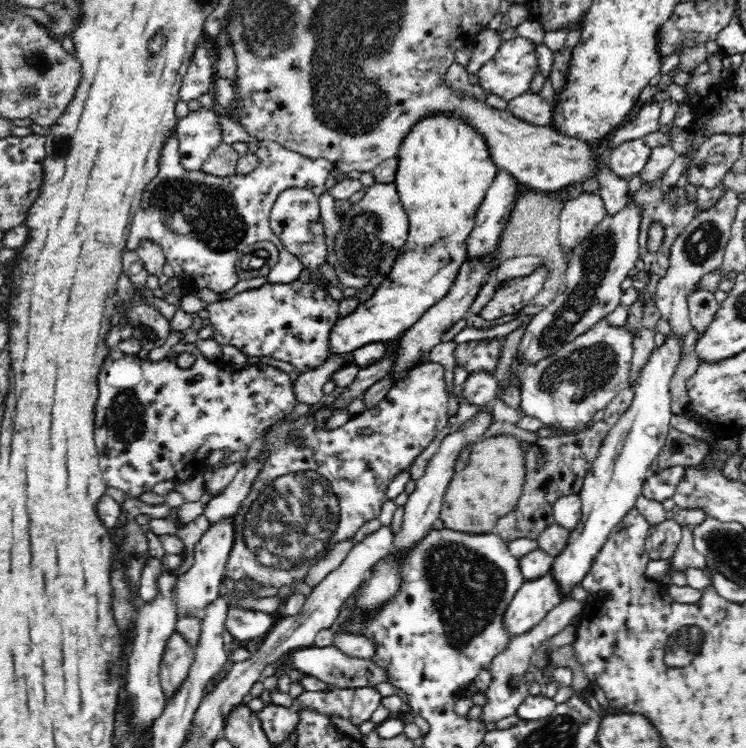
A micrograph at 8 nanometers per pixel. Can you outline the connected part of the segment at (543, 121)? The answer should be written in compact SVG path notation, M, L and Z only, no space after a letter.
M533 91L525 92L507 102L507 108L516 118L530 124L552 125L553 110L548 102Z

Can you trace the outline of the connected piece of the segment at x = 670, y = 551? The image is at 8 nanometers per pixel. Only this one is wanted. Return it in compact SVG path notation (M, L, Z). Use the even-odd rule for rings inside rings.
M666 519L651 525L645 540L645 549L652 560L671 560L682 538L682 525L674 519Z

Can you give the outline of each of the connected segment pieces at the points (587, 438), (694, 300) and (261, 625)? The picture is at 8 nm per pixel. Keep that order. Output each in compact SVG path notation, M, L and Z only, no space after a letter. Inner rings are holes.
M631 385L620 390L619 394L604 409L605 415L602 420L592 422L586 428L578 431L555 437L539 438L536 443L530 444L525 454L527 474L524 478L524 490L520 494L516 508L496 521L493 532L500 535L500 538L503 538L507 543L518 540L518 538L537 540L545 528L555 524L549 506L560 497L579 494L583 478L588 475L593 460L598 456L603 438L632 404L634 388L635 385Z
M695 289L694 292L687 295L687 299L691 327L696 329L700 338L713 322L712 318L716 316L716 310L720 308L720 305L714 299L714 293L710 291Z
M229 605L225 629L236 640L247 640L255 645L273 627L274 623L270 613Z

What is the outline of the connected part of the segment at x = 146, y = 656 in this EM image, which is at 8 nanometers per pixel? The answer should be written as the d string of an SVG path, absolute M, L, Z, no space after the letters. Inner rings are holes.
M165 553L160 561L164 570L158 578L158 594L152 602L145 602L137 610L136 624L133 624L135 638L132 639L131 654L127 662L127 690L128 697L132 697L132 721L135 722L136 729L148 729L148 724L156 721L167 706L159 680L160 662L168 638L175 632L175 624L178 620L177 604L174 600L175 582L178 576L174 577L174 571L180 567L183 560L180 554Z

